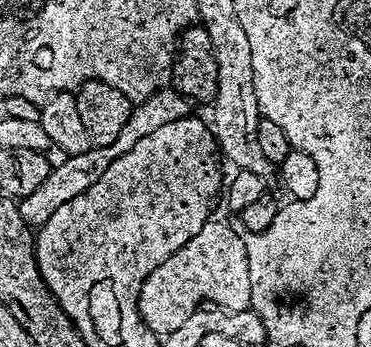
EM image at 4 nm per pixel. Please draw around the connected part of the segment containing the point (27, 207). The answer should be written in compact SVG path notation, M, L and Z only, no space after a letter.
M167 87L159 88L154 94L144 97L133 107L130 118L126 118L126 126L122 126L118 138L114 138L110 146L91 147L85 153L77 156L65 155L62 159L64 161L61 164L57 163L52 172L46 174L42 186L35 188L31 194L19 197L18 203L22 218L31 226L45 224L53 216L54 210L58 210L58 206L70 202L70 198L78 198L82 190L90 190L90 186L94 186L94 182L102 178L102 170L106 170L106 166L110 166L114 158L122 158L122 154L126 154L126 150L133 148L138 138L146 138L146 134L151 134L154 130L159 130L161 126L166 126L169 119L180 120L183 116L189 115L190 108L188 107L190 104L185 97L175 90L169 91Z

